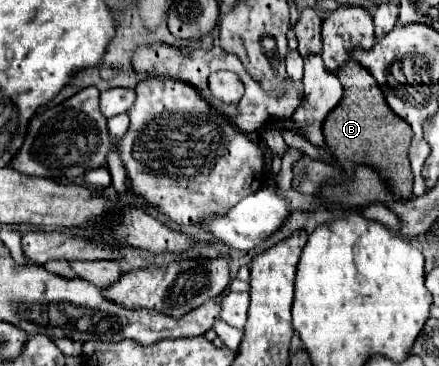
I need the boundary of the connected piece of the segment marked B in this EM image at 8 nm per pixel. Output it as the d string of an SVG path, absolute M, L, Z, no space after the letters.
M349 58L349 62L339 68L337 76L343 84L343 100L325 120L323 134L327 148L331 150L339 166L347 172L347 176L353 176L357 166L371 166L387 182L389 192L397 200L411 198L413 172L409 162L409 146L413 140L413 130L405 120L391 112L377 88L377 82L355 60Z

